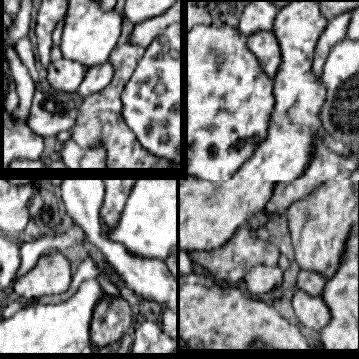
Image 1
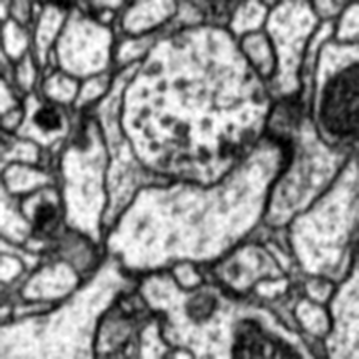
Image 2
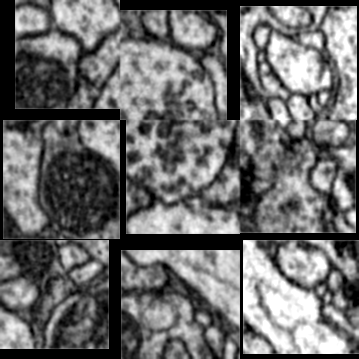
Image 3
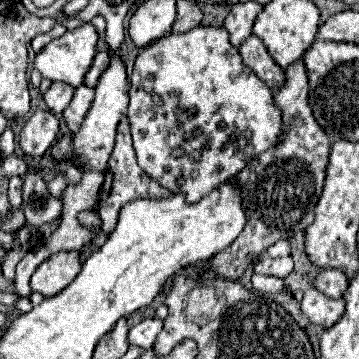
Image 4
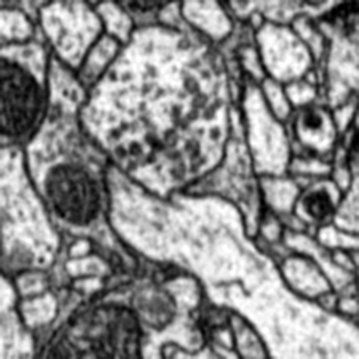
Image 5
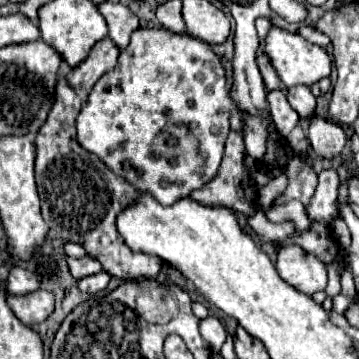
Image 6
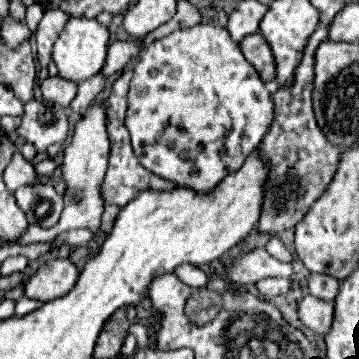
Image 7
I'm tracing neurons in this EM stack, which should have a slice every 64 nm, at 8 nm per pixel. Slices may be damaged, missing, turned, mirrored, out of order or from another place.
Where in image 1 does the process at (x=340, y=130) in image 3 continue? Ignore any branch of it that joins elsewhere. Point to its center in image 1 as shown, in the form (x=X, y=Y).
(x=54, y=112)

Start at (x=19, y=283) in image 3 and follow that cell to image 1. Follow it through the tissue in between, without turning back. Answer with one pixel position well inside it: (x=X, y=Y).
(x=313, y=313)

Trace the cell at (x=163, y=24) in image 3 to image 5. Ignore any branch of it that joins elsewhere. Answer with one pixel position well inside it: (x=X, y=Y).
(x=170, y=16)

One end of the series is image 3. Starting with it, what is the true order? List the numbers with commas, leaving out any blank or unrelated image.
3, 6, 4, 5, 7, 2, 1

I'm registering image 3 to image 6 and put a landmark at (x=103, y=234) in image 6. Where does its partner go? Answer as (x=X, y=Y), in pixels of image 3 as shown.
(x=105, y=233)

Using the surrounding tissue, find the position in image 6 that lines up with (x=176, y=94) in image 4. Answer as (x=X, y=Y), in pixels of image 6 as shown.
(x=182, y=94)

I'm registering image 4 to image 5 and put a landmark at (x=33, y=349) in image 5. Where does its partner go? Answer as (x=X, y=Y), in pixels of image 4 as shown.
(x=325, y=349)

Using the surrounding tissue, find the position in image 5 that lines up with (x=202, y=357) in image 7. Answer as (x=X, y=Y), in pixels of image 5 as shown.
(x=156, y=357)

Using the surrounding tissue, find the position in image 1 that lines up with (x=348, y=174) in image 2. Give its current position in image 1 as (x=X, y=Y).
(x=356, y=175)

